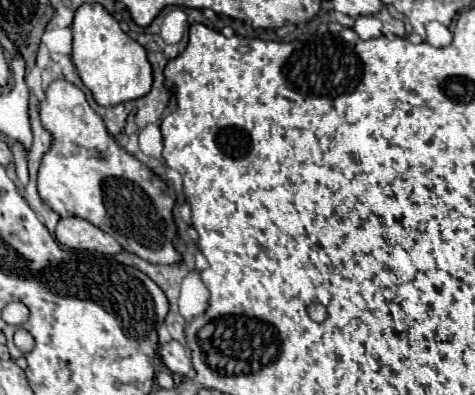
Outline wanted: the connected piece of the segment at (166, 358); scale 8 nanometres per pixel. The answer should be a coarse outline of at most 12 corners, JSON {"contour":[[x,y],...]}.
{"contour":[[174,339],[160,347],[164,365],[176,375],[192,371],[190,353]]}

